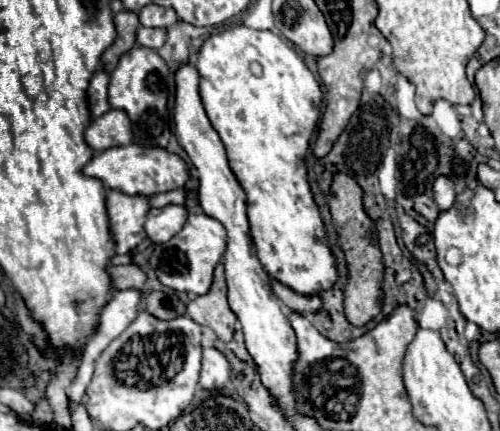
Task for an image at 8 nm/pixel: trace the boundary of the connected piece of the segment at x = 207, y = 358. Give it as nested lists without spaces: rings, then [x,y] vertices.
[[[212,347],[204,349],[202,357],[202,373],[200,373],[200,385],[208,391],[222,389],[230,379],[230,365],[226,357]]]

